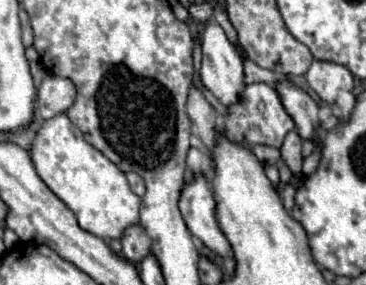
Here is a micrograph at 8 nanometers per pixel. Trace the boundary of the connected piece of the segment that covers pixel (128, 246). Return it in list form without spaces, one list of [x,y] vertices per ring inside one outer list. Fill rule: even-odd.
[[[130,226],[126,228],[122,236],[122,254],[128,262],[138,264],[150,254],[150,238],[146,236],[142,226]]]

